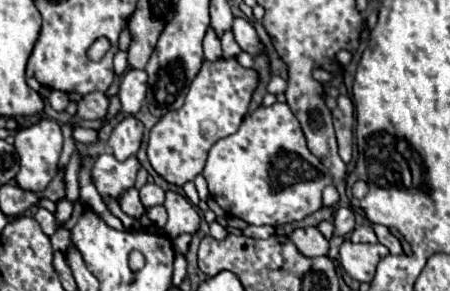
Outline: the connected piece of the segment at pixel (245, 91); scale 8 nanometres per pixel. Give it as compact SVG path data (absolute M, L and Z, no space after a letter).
M219 59L215 63L203 61L203 67L189 87L185 105L159 119L149 133L147 155L153 169L173 185L193 181L205 167L207 153L217 139L235 133L247 113L251 95L257 87L253 69L243 69L237 59Z

